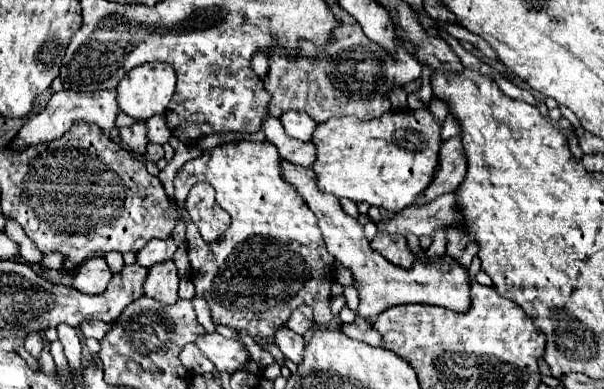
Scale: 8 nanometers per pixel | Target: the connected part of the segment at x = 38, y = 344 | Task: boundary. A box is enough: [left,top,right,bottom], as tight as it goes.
[25,333,43,357]

